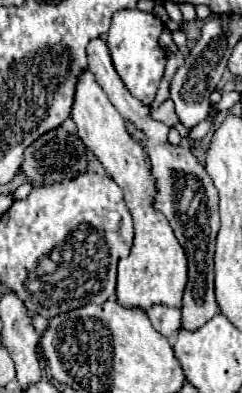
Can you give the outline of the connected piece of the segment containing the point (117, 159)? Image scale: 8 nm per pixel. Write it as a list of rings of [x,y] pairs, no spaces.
[[[83,72],[83,80],[79,80],[71,118],[77,124],[77,134],[83,140],[85,148],[103,164],[103,168],[111,174],[117,186],[121,186],[125,194],[125,204],[133,216],[135,238],[131,254],[125,260],[120,260],[117,266],[117,302],[123,308],[141,310],[149,310],[155,304],[179,308],[187,282],[185,252],[175,240],[163,212],[153,206],[157,188],[151,168],[145,162],[145,152],[141,144],[135,142],[133,136],[127,132],[123,116],[119,116],[117,108],[109,102],[107,94],[103,92],[103,88],[99,88],[91,72]]]

